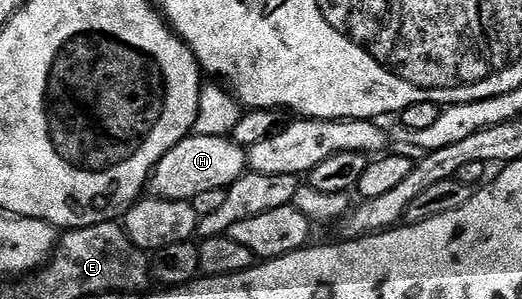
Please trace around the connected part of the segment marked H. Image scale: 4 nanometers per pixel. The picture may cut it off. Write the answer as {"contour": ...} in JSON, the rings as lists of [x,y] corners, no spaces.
{"contour":[[[194,133],[182,139],[161,161],[151,173],[149,187],[161,199],[185,199],[190,201],[197,193],[205,193],[209,189],[229,188],[248,170],[247,153],[244,148],[235,144],[234,139],[218,135],[217,137],[201,137]]]}

